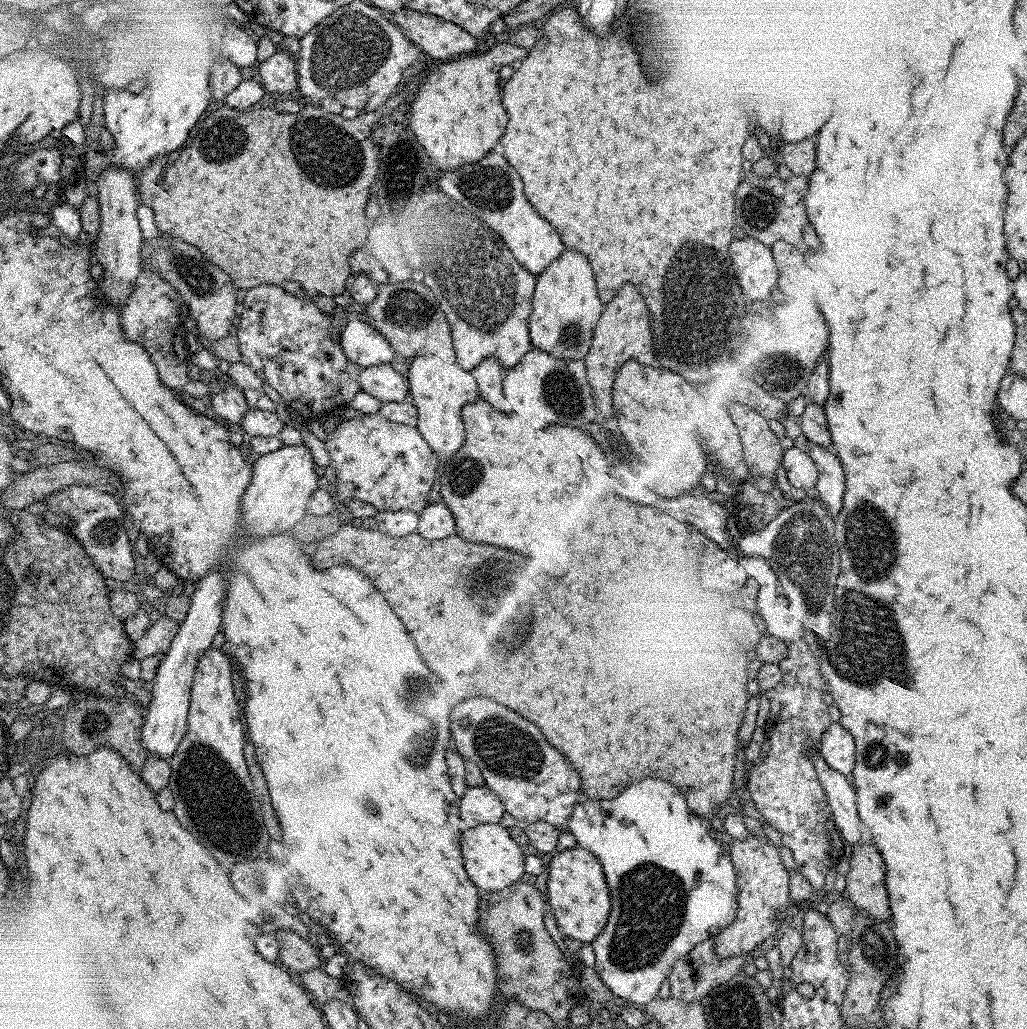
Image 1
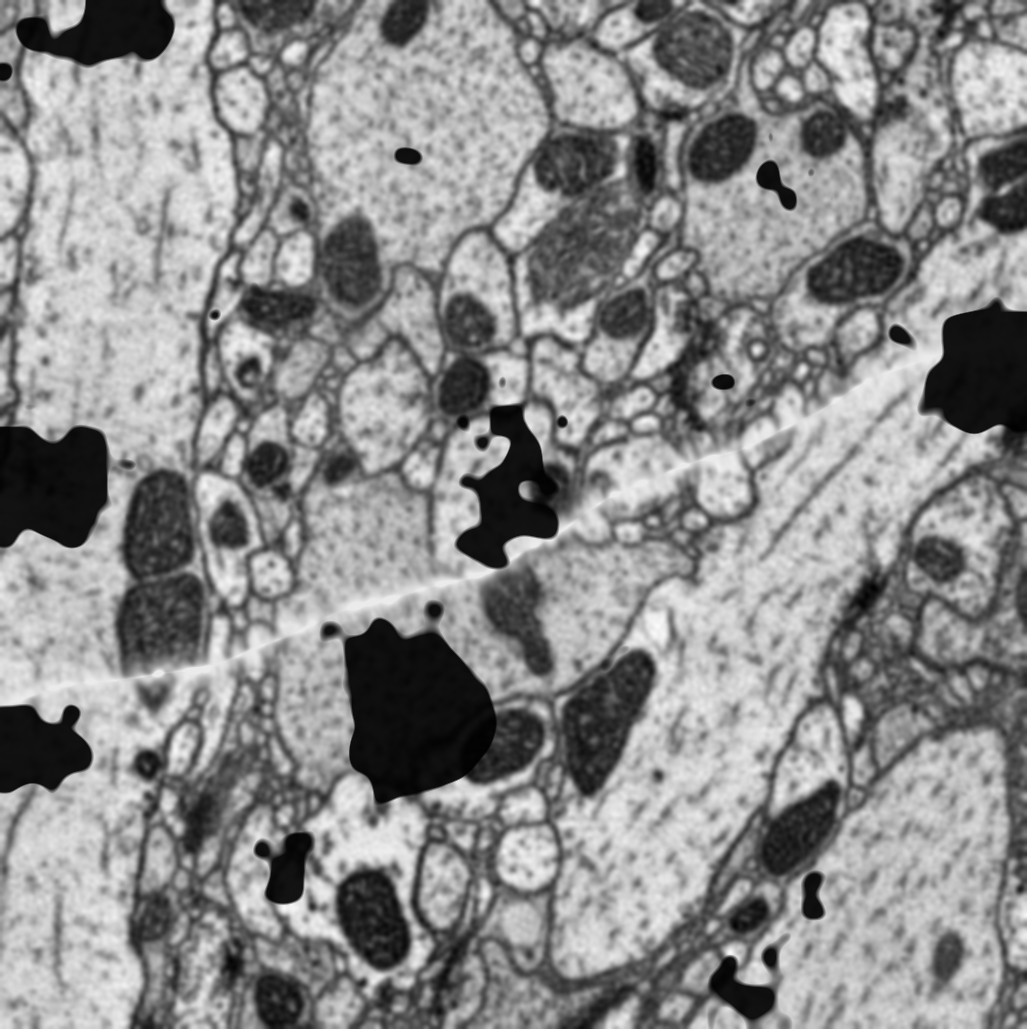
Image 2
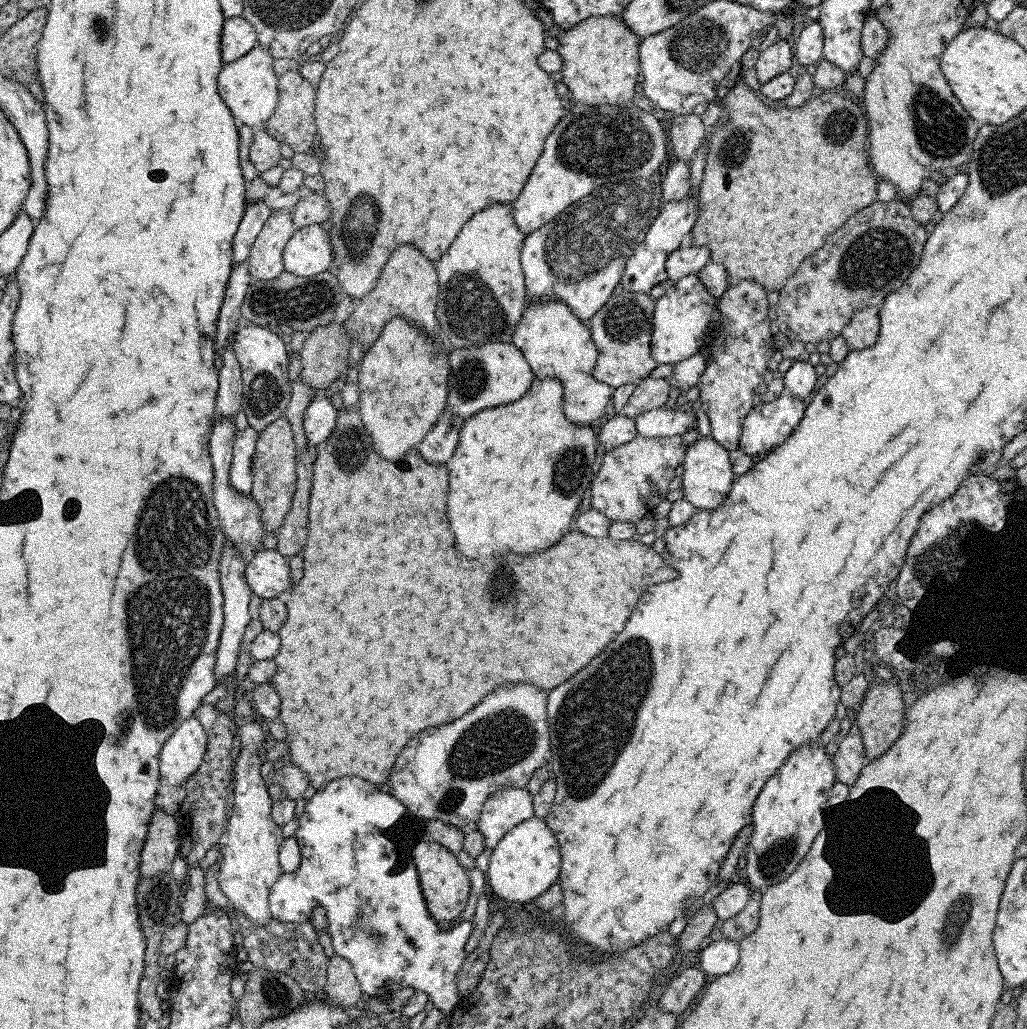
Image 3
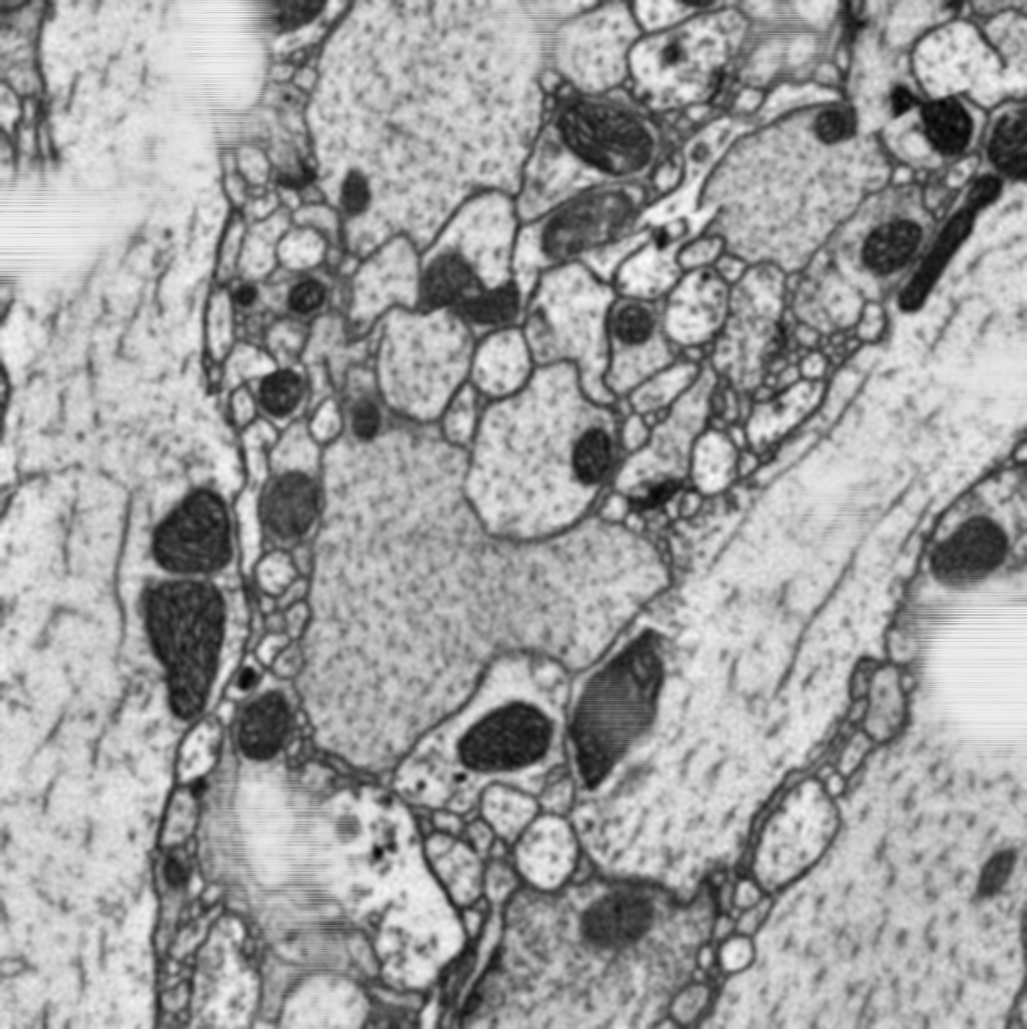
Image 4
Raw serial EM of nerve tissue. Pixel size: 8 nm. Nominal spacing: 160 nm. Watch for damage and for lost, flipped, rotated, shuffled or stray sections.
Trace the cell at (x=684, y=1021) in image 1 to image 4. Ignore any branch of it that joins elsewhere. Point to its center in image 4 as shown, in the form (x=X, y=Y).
(x=363, y=952)

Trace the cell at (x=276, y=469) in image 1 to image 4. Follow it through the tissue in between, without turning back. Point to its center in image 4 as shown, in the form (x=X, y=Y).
(x=713, y=456)

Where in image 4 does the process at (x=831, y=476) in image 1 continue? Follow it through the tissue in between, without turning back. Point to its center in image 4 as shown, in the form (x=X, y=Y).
(x=221, y=324)

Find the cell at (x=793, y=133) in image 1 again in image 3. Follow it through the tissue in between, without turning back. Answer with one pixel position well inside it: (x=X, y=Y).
(x=252, y=86)

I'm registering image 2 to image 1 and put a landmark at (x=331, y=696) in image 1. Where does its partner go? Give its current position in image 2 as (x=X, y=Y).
(x=694, y=709)

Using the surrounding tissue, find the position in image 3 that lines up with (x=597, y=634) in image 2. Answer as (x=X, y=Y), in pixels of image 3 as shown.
(x=590, y=637)

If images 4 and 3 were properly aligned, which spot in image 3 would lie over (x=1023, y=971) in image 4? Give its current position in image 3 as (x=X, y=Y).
(x=1010, y=977)

